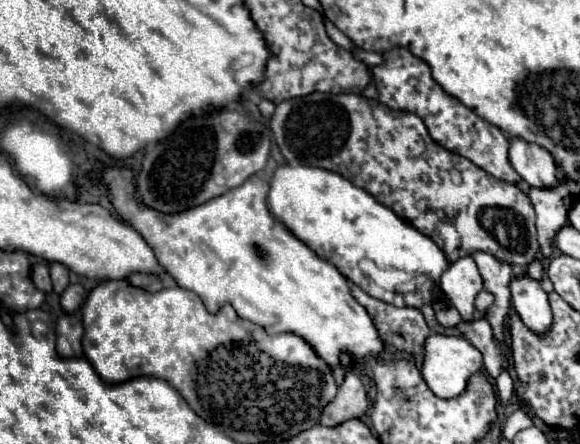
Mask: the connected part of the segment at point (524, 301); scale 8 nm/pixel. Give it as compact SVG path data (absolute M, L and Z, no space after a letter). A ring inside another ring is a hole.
M528 277L512 279L512 305L520 315L522 323L536 335L548 335L552 327L552 309L548 303L548 295L540 287L538 281Z

